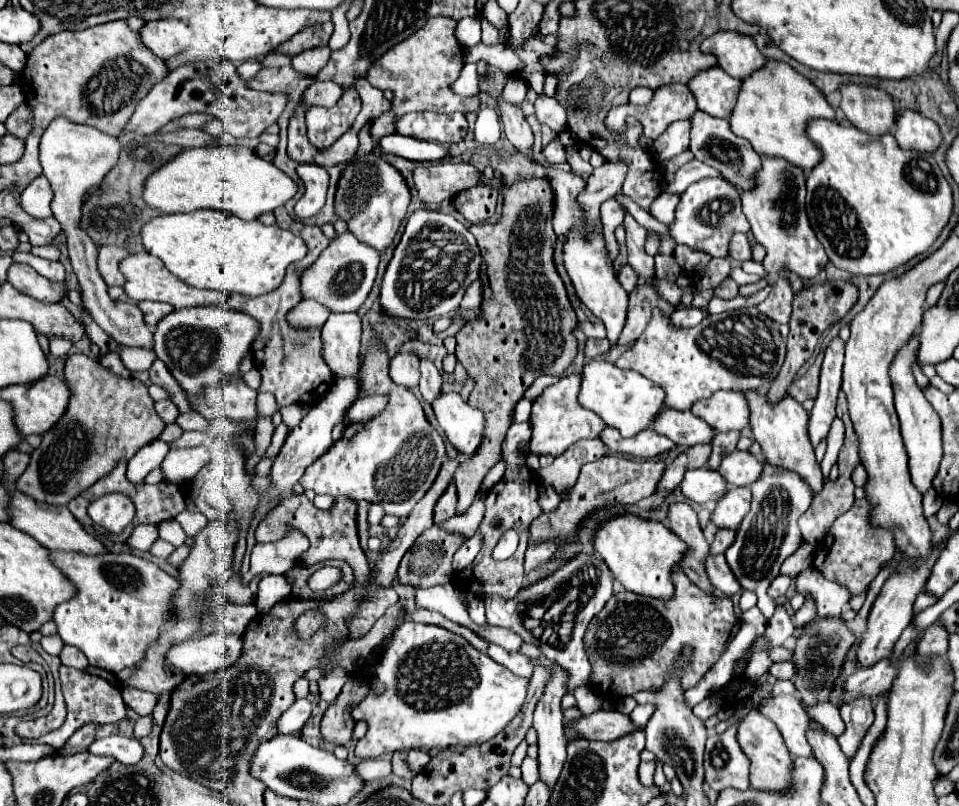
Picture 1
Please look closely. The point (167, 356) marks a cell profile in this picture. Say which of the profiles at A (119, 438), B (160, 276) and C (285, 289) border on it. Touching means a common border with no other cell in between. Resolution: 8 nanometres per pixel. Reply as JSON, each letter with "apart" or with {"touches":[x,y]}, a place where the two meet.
{"A":"apart","B":{"touches":[199,305]},"C":{"touches":[252,316]}}

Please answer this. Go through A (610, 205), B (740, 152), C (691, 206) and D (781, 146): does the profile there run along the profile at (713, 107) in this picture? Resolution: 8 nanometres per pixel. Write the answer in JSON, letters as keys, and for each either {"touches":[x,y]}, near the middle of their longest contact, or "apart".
{"A":"apart","B":{"touches":[711,115]},"C":"apart","D":{"touches":[736,98]}}

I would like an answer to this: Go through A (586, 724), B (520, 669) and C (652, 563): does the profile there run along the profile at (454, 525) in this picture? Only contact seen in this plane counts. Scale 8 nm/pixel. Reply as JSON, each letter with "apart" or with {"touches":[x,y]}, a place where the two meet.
{"A":"apart","B":"apart","C":"apart"}

